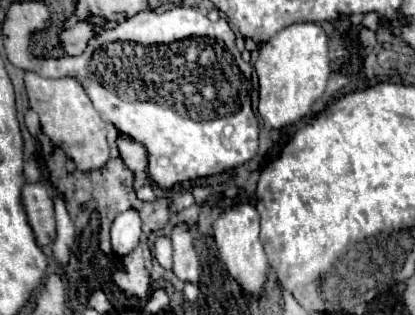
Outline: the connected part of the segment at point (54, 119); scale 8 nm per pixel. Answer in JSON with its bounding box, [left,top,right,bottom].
[24,71,110,171]

